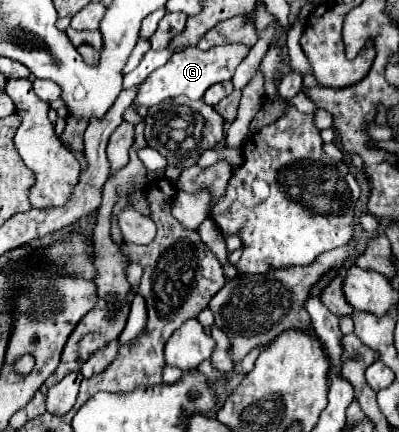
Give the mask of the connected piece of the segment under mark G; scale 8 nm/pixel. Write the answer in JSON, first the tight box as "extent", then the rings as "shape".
{"extent":[135,44,249,108],"shape":[[[225,44],[225,46],[215,46],[209,50],[199,50],[197,46],[185,48],[177,54],[173,54],[165,66],[153,70],[147,76],[147,80],[139,86],[135,104],[143,104],[149,108],[153,104],[159,104],[165,98],[175,98],[181,94],[191,100],[201,100],[209,86],[233,78],[235,68],[247,56],[247,52],[249,52],[249,46],[245,46],[245,44]]]}

